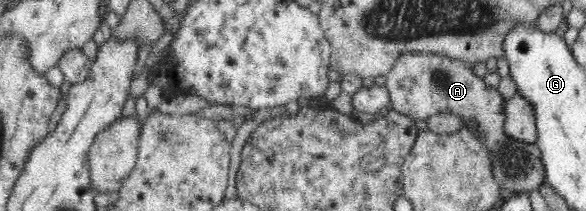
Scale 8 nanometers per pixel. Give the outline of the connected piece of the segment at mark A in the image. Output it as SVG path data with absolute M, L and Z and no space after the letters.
M413 53L401 56L386 75L389 107L415 120L427 121L441 113L456 115L469 123L469 130L479 134L490 150L494 180L500 189L527 194L538 190L545 182L544 163L536 144L509 139L504 132L505 102L498 90L485 87L484 81L472 72L463 61L453 60L444 54Z

